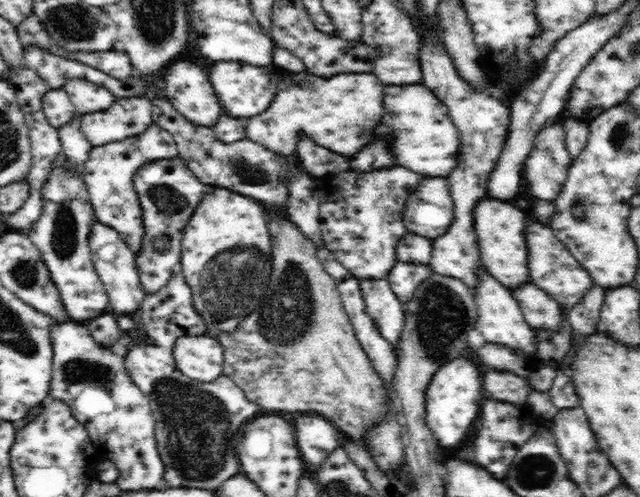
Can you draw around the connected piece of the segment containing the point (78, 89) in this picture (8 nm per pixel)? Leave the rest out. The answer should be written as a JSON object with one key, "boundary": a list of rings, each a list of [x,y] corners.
{"boundary":[[[69,78],[61,87],[75,105],[80,115],[91,114],[92,111],[104,110],[116,99],[110,90],[87,79]]]}

